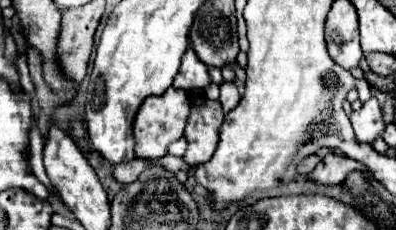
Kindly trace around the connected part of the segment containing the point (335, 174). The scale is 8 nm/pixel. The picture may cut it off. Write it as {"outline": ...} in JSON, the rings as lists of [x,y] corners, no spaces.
{"outline":[[[326,155],[322,159],[322,163],[318,163],[316,169],[308,175],[308,179],[314,185],[334,187],[334,185],[340,185],[342,177],[346,177],[346,173],[353,170],[367,171],[372,176],[372,173],[368,171],[364,164],[354,159],[342,159],[340,155]]]}

